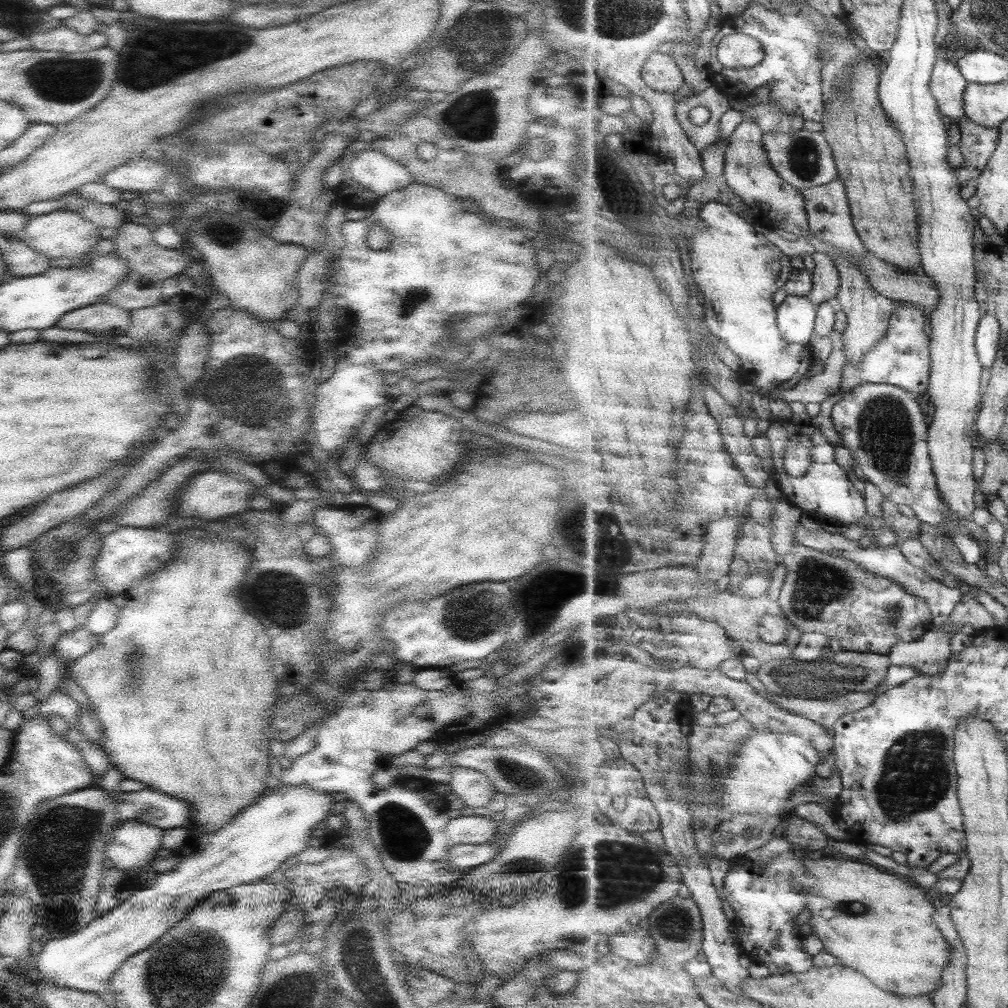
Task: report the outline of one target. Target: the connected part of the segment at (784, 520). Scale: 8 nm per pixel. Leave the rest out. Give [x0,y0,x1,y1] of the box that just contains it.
[769,495,933,655]

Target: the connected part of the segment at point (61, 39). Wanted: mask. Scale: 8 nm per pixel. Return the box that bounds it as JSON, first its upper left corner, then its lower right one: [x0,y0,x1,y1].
[28,25,107,54]

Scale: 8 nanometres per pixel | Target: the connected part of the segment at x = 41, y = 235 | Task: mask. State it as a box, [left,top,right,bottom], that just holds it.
[19,209,100,259]

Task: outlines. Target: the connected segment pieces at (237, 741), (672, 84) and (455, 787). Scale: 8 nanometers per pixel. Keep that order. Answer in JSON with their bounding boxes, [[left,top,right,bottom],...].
[[67,529,280,835],[642,52,686,94],[449,766,496,810]]

